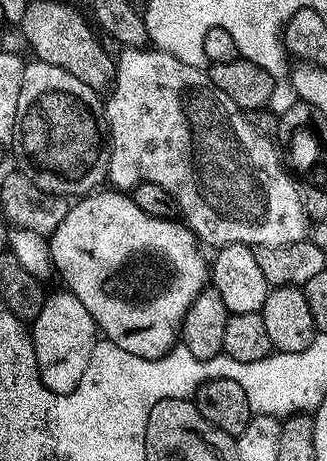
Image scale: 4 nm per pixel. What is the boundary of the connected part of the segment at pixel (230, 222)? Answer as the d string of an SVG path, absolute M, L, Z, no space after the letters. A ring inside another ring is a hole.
M126 48L121 53L116 58L118 71L114 85L104 102L110 139L109 185L119 192L130 192L138 182L144 181L166 189L175 207L180 212L182 209L181 217L207 247L237 242L253 247L283 246L307 241L308 217L303 191L290 179L291 171L282 158L278 159L277 148L266 139L269 137L246 119L242 109L232 104L226 93L212 84L209 73L157 48Z

